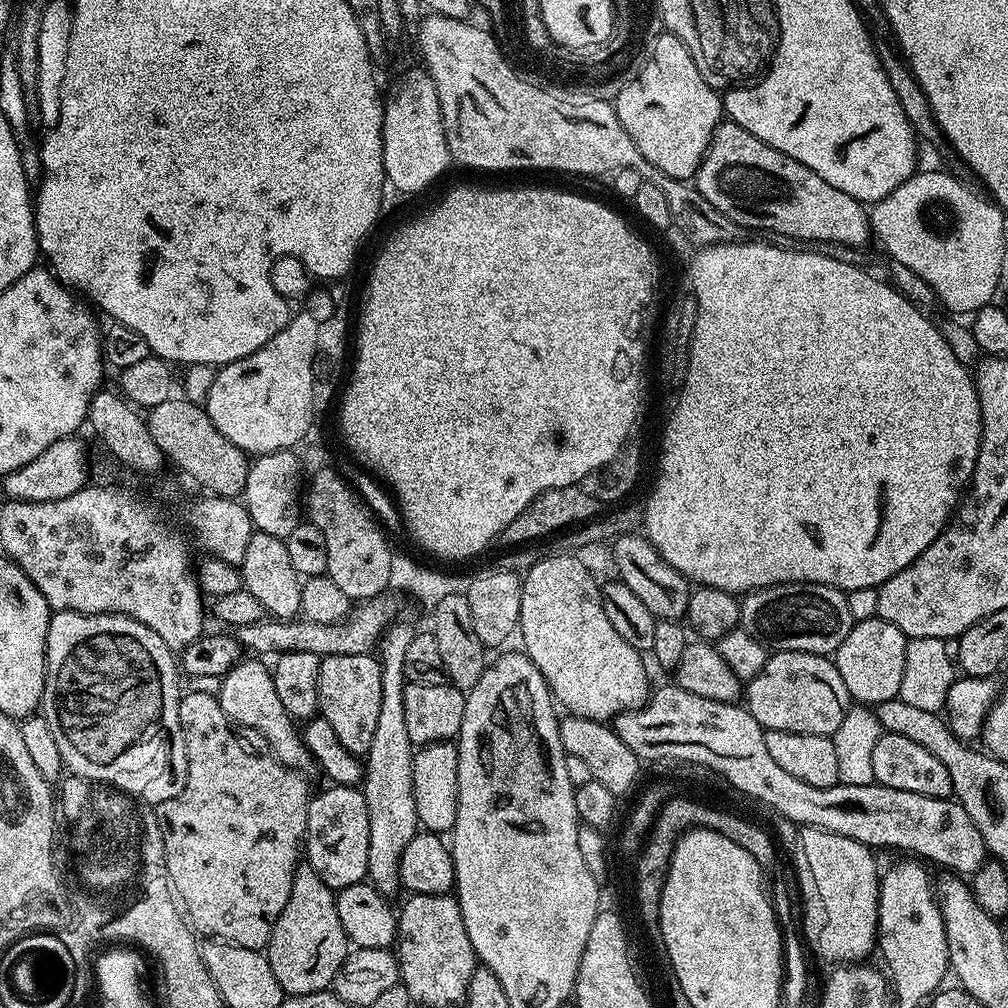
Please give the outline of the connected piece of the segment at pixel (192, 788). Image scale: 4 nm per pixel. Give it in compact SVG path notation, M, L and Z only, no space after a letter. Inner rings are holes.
M185 691L180 697L180 709L178 718L182 726L182 734L186 742L186 758L188 759L188 777L182 794L174 798L164 800L161 804L155 805L156 821L160 823L162 838L164 839L164 865L166 875L173 893L178 897L191 927L201 937L215 938L220 942L227 942L236 945L238 948L255 948L264 950L268 947L268 939L272 933L274 922L278 922L278 914L286 906L286 898L290 898L290 886L296 877L296 869L302 860L302 845L306 837L306 814L308 813L308 802L310 791L305 777L297 772L295 768L287 768L270 750L266 738L258 734L258 730L242 728L233 722L222 710L219 699L205 692Z

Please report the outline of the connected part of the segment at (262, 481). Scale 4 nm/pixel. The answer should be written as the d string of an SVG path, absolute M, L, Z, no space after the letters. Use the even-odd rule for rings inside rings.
M293 449L274 451L255 457L249 465L242 498L253 527L272 537L284 539L300 522L298 498L302 496L304 471Z

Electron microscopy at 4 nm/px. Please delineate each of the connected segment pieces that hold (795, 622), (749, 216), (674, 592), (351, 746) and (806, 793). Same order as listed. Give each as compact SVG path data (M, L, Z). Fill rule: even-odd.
M775 584L743 593L740 600L740 627L777 652L834 654L853 623L847 595L829 584Z
M731 122L716 127L694 183L710 206L722 210L726 218L745 230L761 228L772 232L773 237L785 236L793 242L821 240L858 249L865 247L868 236L870 240L870 216L865 205L818 178L802 162Z
M629 534L627 536L617 536L611 541L612 560L616 563L615 575L654 614L657 620L679 620L683 621L688 614L688 593L690 591L690 581L684 577L670 562L658 554L658 550L652 547L647 536L643 534Z
M338 654L337 656L325 656L320 661L320 673L318 674L318 694L320 695L319 715L330 722L334 734L338 734L338 742L346 746L354 755L363 757L370 746L370 738L374 738L374 725L378 723L378 710L382 706L382 670L379 659L369 654Z
M675 686L660 688L651 693L648 702L632 712L623 712L614 721L618 738L634 750L641 761L648 760L680 760L684 764L700 764L709 773L725 776L734 787L764 804L769 804L777 813L777 817L790 821L791 824L805 828L821 828L834 834L842 834L846 838L854 838L854 842L867 844L873 850L879 848L901 848L901 853L911 854L921 861L933 860L941 864L944 870L961 877L971 877L972 873L985 864L989 855L982 834L978 834L978 826L970 822L970 814L955 799L943 796L927 796L926 794L910 794L910 790L894 790L890 786L878 783L868 785L810 786L810 782L802 782L794 778L794 774L786 774L774 758L766 751L765 729L751 716L747 707L739 703L727 704L714 702L710 698L698 698L698 694L690 694L690 690L682 690Z

